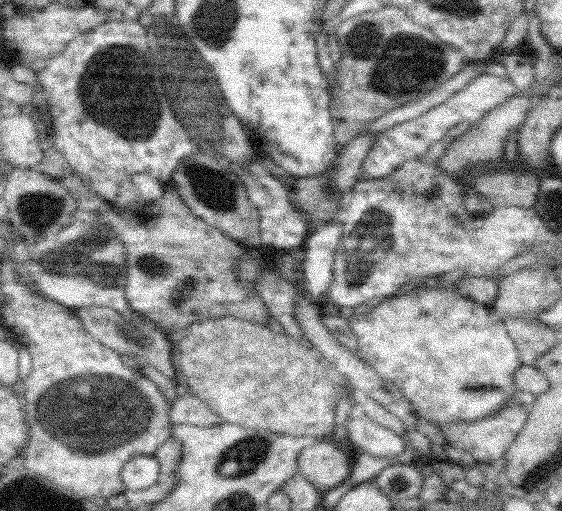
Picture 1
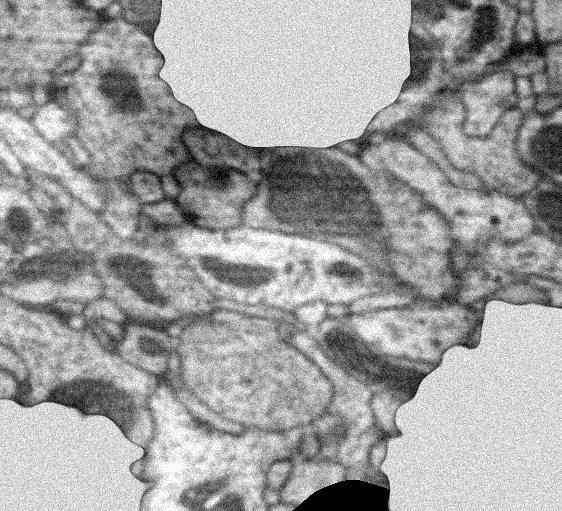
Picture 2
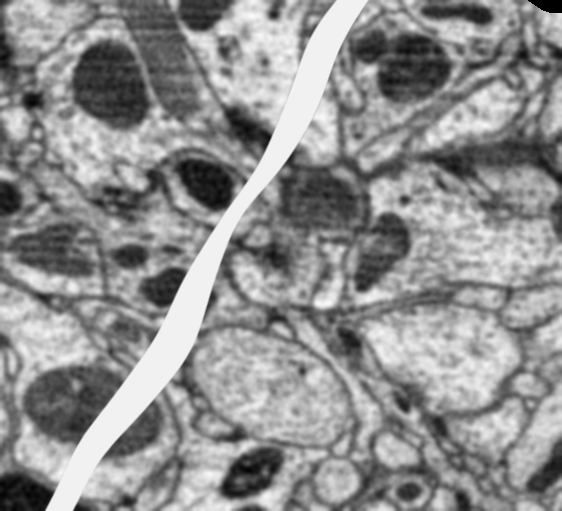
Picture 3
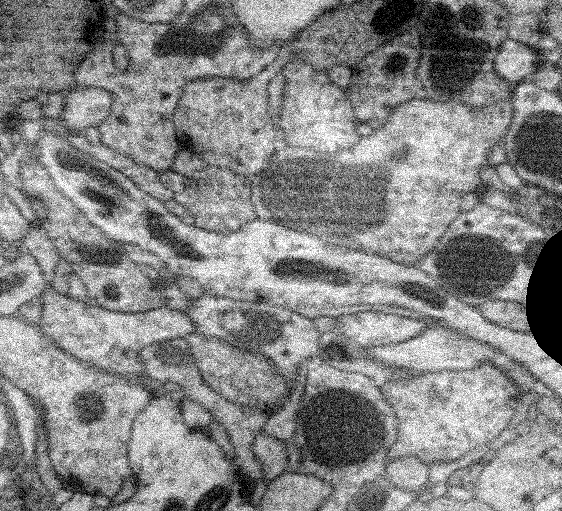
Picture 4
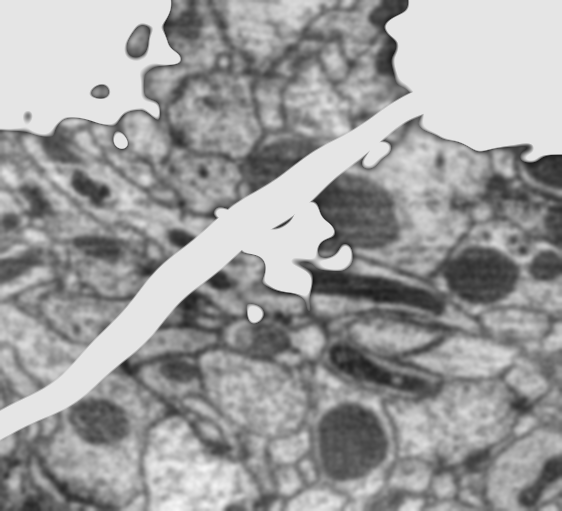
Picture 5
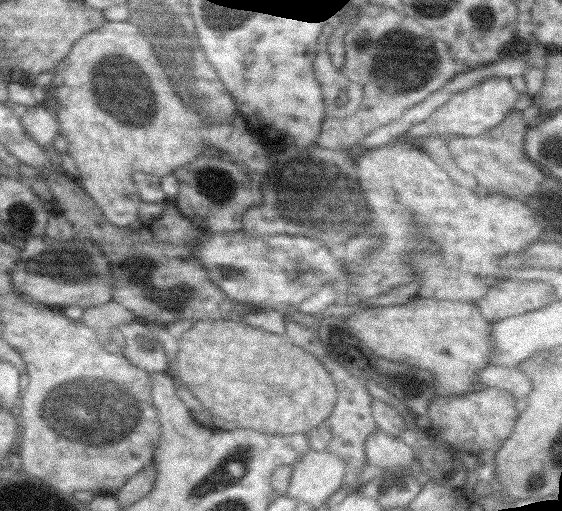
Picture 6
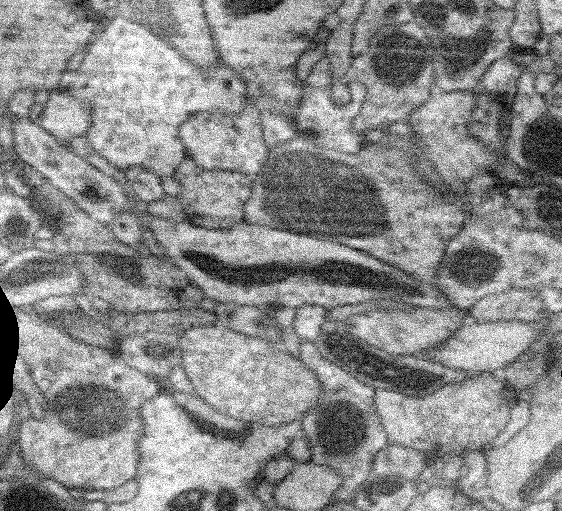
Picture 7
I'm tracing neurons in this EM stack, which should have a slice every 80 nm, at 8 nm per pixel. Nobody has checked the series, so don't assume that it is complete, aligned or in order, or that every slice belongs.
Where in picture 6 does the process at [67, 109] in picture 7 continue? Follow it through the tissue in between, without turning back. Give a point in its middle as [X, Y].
[41, 123]

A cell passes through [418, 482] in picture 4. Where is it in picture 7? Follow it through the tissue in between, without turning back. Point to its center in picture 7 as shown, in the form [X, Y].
[402, 461]

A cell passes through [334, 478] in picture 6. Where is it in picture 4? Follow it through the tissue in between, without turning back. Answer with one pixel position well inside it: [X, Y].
[293, 495]

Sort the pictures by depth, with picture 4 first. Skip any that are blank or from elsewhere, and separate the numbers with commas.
4, 5, 7, 2, 6, 3, 1

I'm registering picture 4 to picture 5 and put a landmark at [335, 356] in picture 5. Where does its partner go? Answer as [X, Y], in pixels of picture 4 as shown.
[329, 347]

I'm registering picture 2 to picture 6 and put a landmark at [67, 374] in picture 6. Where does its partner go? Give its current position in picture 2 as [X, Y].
[67, 374]

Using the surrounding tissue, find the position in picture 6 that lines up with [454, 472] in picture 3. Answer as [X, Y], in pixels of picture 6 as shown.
[446, 467]

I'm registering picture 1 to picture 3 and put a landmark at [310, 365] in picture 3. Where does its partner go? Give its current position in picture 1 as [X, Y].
[299, 358]

